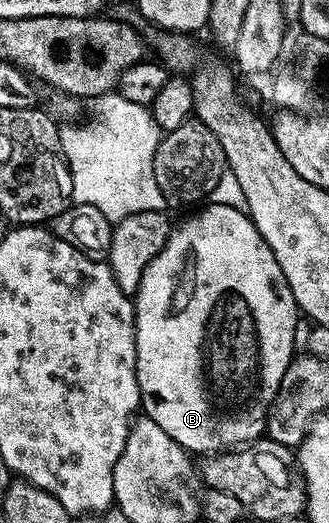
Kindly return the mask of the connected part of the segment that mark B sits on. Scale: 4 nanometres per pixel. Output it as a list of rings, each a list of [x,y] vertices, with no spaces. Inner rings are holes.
[[[210,203],[208,206],[202,207],[198,216],[189,216],[181,225],[174,227],[170,231],[167,242],[163,246],[163,250],[159,250],[157,257],[147,266],[147,270],[143,270],[143,278],[137,287],[135,297],[135,311],[133,313],[133,324],[137,327],[137,381],[139,382],[139,394],[141,395],[140,411],[144,415],[150,416],[161,429],[171,438],[175,438],[175,442],[179,442],[179,446],[184,448],[190,454],[216,454],[218,452],[228,452],[232,449],[251,444],[255,440],[262,439],[265,432],[265,420],[269,416],[269,407],[273,405],[273,399],[277,396],[277,391],[281,389],[283,382],[283,374],[287,374],[287,366],[293,361],[295,349],[293,343],[297,340],[297,316],[299,317],[299,309],[295,298],[291,294],[291,286],[287,286],[287,278],[283,278],[283,270],[279,270],[279,262],[275,262],[275,254],[271,250],[271,246],[267,246],[267,242],[263,242],[263,234],[259,234],[259,230],[253,224],[248,212],[240,208],[232,208],[231,206],[223,206],[222,204]]]

